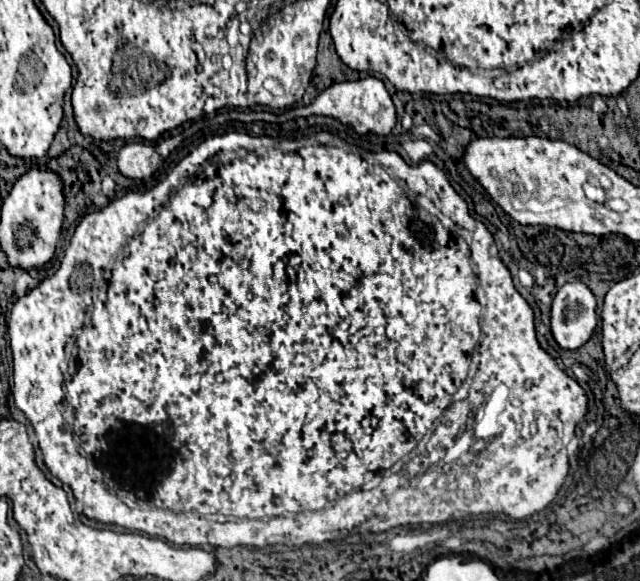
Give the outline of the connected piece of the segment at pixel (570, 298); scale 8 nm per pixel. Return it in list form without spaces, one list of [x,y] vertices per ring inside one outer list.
[[[581,281],[565,283],[551,307],[551,333],[563,349],[579,349],[597,327],[597,301]]]

